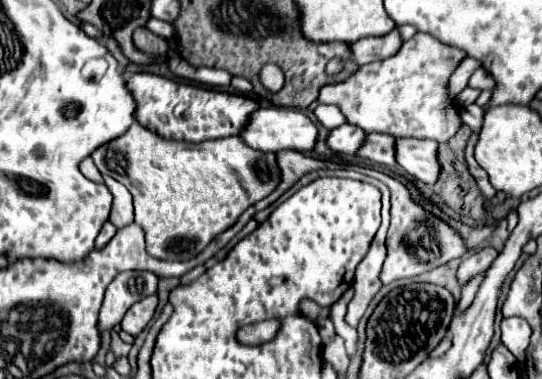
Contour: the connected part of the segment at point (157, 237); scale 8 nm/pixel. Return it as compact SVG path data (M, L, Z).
M134 122L126 134L96 148L92 152L92 158L88 156L80 162L80 172L86 178L90 178L94 182L104 182L102 174L98 170L106 176L112 176L114 180L118 180L120 184L124 184L130 190L130 194L134 198L134 214L136 214L134 222L138 226L142 226L142 230L144 230L146 252L160 260L194 258L208 246L208 242L214 236L218 236L220 232L230 228L248 206L266 198L278 186L278 180L280 180L280 172L278 172L274 154L272 152L264 154L264 152L252 150L238 136L204 140L204 142L192 144L192 142L160 138L160 136L152 134L150 130L146 130L144 126L140 126L138 122Z

